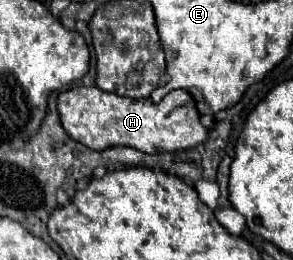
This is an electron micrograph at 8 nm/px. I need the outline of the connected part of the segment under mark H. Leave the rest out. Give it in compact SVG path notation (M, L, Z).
M78 86L60 92L56 106L66 134L92 150L132 146L148 154L174 152L192 148L208 136L208 128L200 124L200 114L186 90L172 90L154 104L150 98L130 100L126 96L102 92L96 86Z

